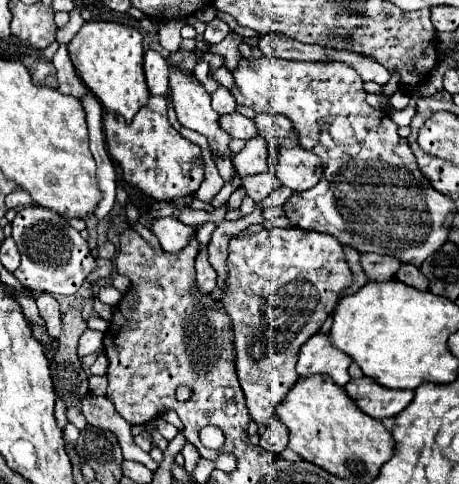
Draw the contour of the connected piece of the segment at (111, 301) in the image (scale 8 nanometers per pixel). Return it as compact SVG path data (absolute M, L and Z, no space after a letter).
M106 287L106 289L102 289L102 291L98 293L98 299L100 299L102 303L112 305L112 307L116 307L116 305L120 303L120 297L122 297L122 293L120 293L118 289L114 289L114 287Z

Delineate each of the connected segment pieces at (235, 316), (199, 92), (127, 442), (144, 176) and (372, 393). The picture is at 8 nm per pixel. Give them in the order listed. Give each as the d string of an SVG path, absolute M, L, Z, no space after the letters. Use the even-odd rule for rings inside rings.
M296 227L286 229L264 229L260 233L252 233L242 239L232 239L228 247L228 277L222 289L220 305L228 313L234 329L234 349L236 349L236 373L240 379L240 387L246 395L246 405L250 409L250 417L258 425L268 425L278 405L284 401L286 393L296 385L296 361L300 347L320 331L326 317L336 307L340 295L352 285L354 275L350 271L348 261L344 259L342 245L336 237L306 231Z
M178 67L170 69L170 89L178 121L186 129L202 133L210 141L210 149L216 157L232 159L234 155L228 145L232 137L220 127L220 115L210 107L210 95L206 89L198 81L184 77Z
M88 393L82 399L82 413L88 423L92 423L94 427L100 427L100 429L108 429L118 437L120 447L122 447L122 455L126 459L136 459L136 461L144 463L146 467L156 465L150 459L150 455L134 443L134 437L130 433L130 425L114 411L114 405L106 397L96 397L96 395Z
M152 95L148 103L136 113L130 125L112 111L104 113L104 135L108 153L112 155L112 159L120 163L124 179L130 185L138 187L142 193L158 201L194 195L204 179L204 163L200 161L200 147L184 139L170 125L164 107L168 107L166 97Z
M368 377L348 381L344 385L344 391L358 405L360 411L364 411L374 419L386 419L398 415L402 409L406 409L406 405L414 397L414 391L386 389Z

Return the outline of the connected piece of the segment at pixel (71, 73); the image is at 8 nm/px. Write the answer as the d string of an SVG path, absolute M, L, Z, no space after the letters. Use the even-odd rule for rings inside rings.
M60 45L54 59L52 59L56 71L58 71L58 91L64 95L74 95L74 97L82 97L84 93L88 93L88 89L84 87L84 83L78 79L76 69L70 61L70 53L68 53L68 45Z

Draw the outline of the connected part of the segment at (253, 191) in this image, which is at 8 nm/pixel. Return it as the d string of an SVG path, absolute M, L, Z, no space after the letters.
M274 171L256 173L256 175L246 175L246 177L242 179L242 185L244 185L246 193L248 193L256 203L260 203L260 201L262 201L266 195L270 195L274 189L282 187Z

